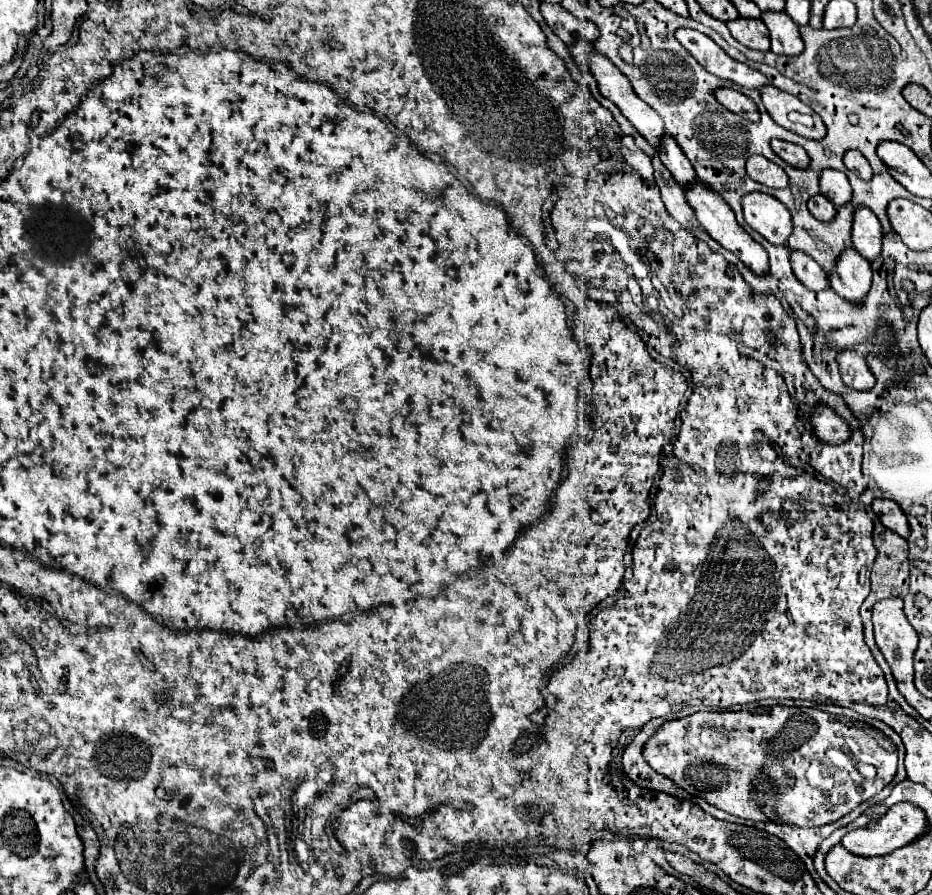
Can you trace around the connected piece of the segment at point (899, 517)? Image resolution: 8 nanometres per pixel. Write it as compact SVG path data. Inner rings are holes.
M874 500L872 502L872 510L878 516L878 520L892 532L896 532L898 536L908 538L910 536L910 526L908 520L904 516L904 512L900 510L900 506L892 500Z

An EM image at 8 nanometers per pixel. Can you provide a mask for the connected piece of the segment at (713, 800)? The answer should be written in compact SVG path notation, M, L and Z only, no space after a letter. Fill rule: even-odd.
M780 704L758 708L756 712L700 710L686 718L666 720L644 744L642 756L652 770L660 772L662 776L668 776L676 786L680 786L688 794L704 798L712 806L748 820L756 818L756 804L764 800L756 790L756 782L760 778L770 778L778 788L772 800L776 802L776 812L780 814L780 822L800 828L824 826L850 814L864 800L872 798L884 786L888 786L896 776L896 766L898 766L896 744L888 736L884 736L878 728L866 722L840 720L816 706L798 708L798 706L780 706ZM860 764L874 766L876 776L864 778L864 782L856 782L852 770L854 768L858 770Z

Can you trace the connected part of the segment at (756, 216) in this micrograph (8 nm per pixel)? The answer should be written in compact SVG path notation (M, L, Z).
M748 192L742 196L744 220L770 244L784 244L792 234L792 218L788 208L764 192Z

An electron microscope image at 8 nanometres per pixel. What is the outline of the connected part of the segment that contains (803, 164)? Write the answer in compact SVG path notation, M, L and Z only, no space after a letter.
M778 138L770 140L770 146L790 166L794 166L794 168L808 168L810 160L808 160L808 154L804 152L802 146L790 144L790 142L784 142L784 140L778 140Z

